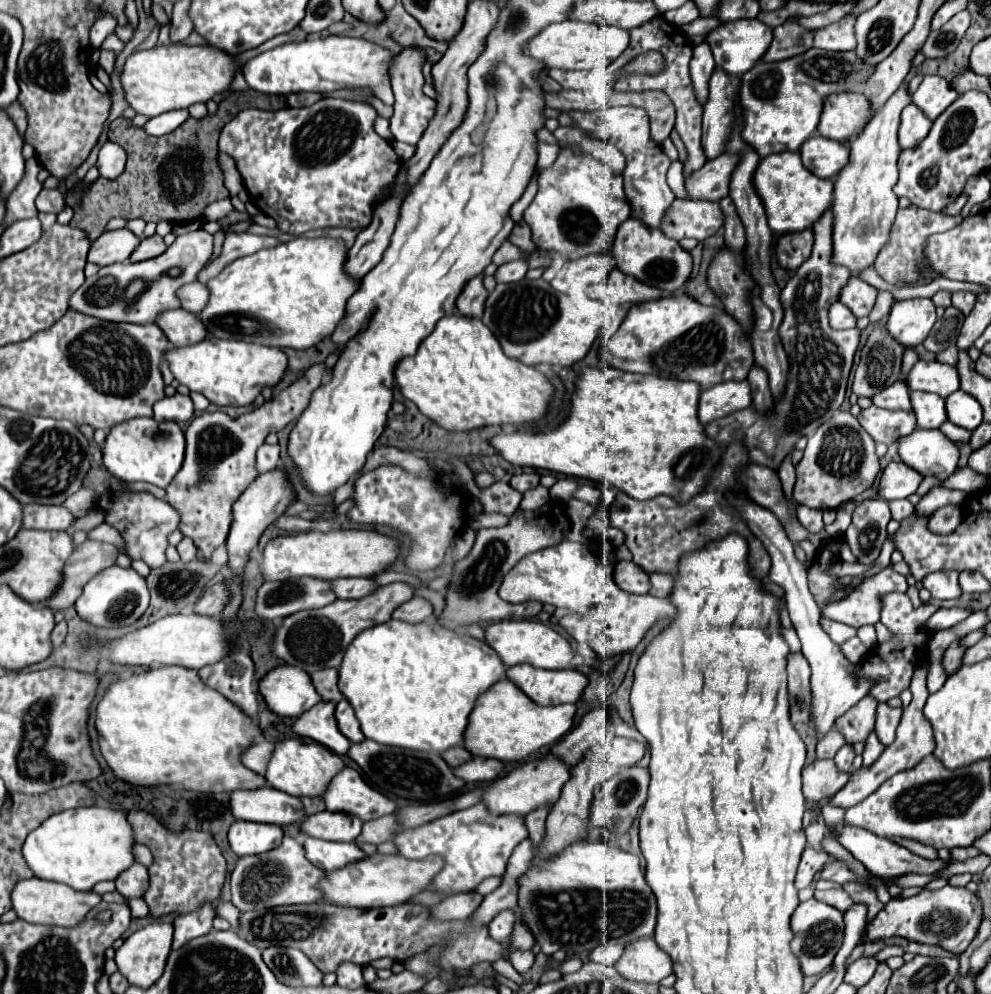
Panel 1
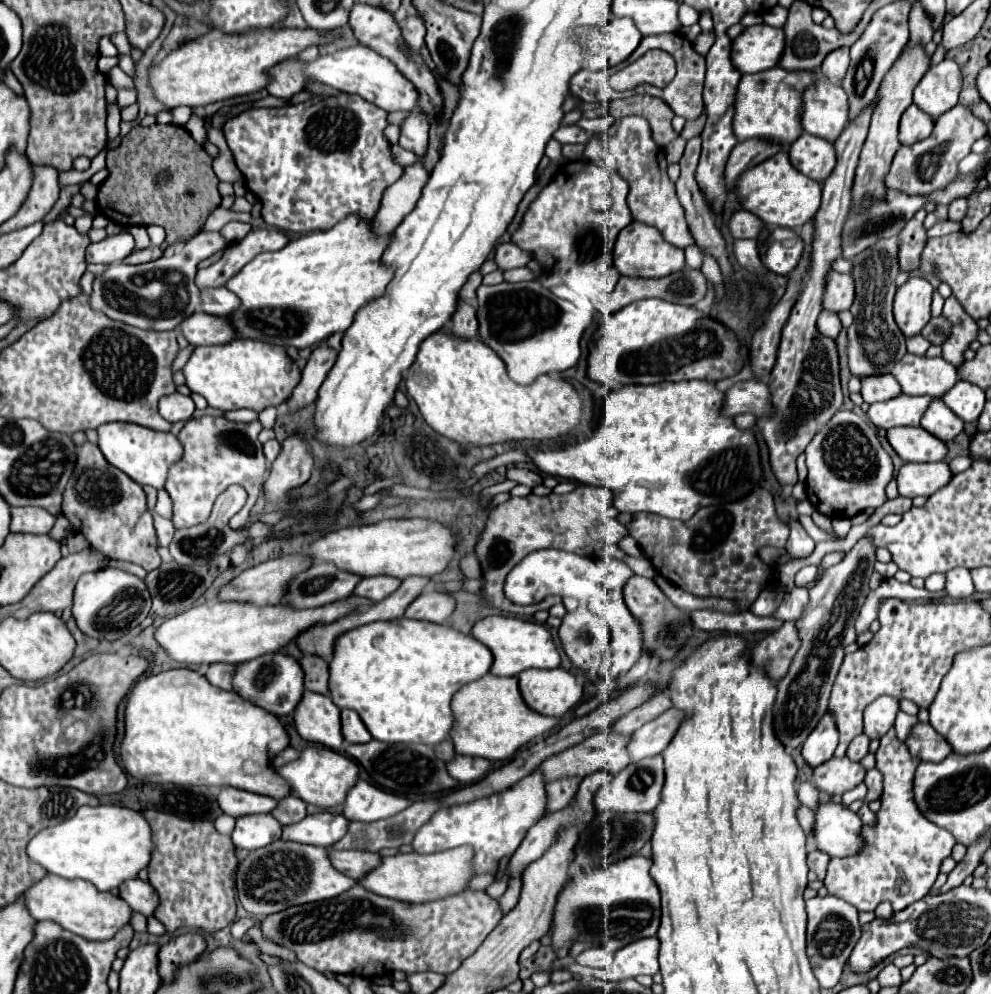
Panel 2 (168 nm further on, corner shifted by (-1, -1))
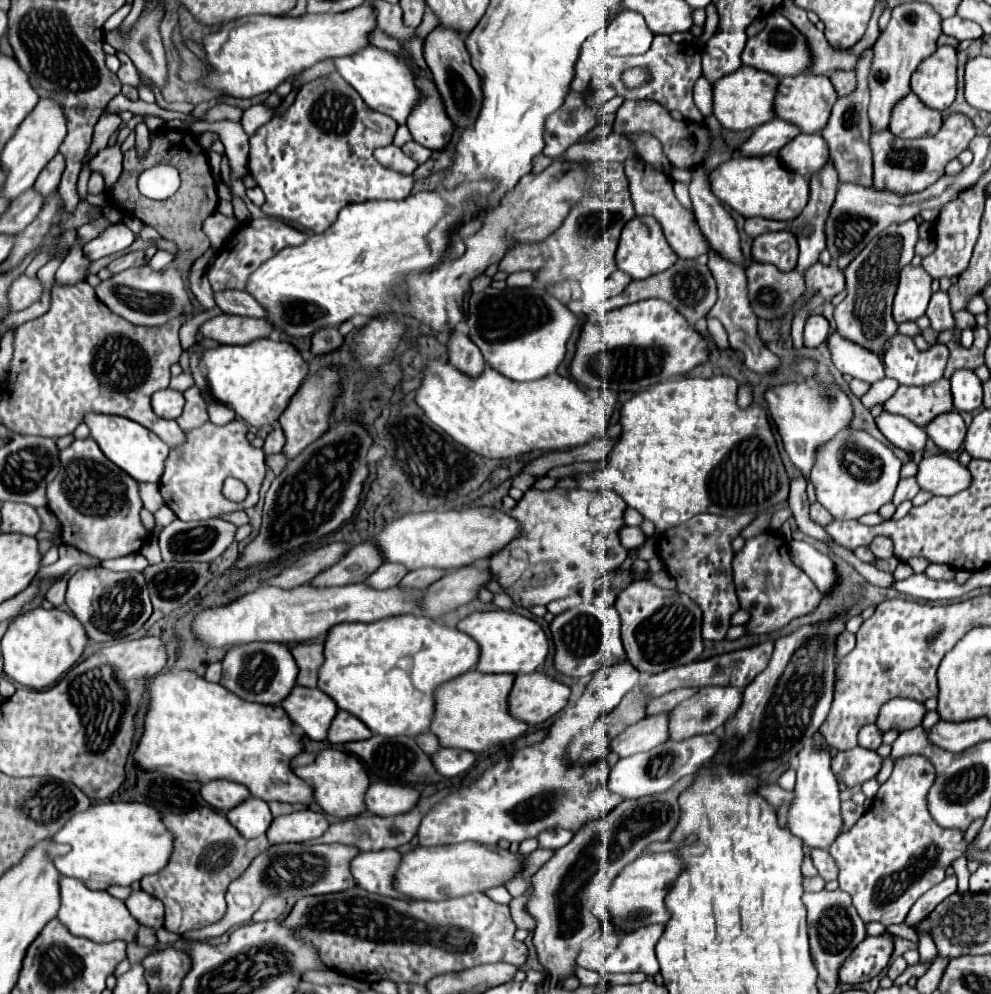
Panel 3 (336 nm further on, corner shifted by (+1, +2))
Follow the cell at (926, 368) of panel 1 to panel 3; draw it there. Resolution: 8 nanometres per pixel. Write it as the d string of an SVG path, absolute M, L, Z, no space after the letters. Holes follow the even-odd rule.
M896 333L894 339L890 339L890 347L886 347L880 357L886 377L896 379L900 385L926 385L942 377L948 349L946 345L932 345L920 351L910 337Z

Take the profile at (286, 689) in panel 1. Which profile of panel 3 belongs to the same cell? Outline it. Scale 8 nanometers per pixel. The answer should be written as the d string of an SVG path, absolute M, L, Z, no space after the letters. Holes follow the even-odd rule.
M248 643L242 647L232 647L222 659L222 679L220 685L238 695L244 701L280 705L282 699L296 685L298 667L288 649L282 643Z

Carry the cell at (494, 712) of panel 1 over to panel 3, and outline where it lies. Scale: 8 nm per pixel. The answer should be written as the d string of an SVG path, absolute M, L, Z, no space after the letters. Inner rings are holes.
M474 669L466 675L458 675L458 679L442 683L442 687L434 691L434 725L430 725L430 731L438 737L440 747L482 753L522 737L528 731L528 725L510 717L506 709L506 697L512 689L512 679L514 675L508 673L486 675Z

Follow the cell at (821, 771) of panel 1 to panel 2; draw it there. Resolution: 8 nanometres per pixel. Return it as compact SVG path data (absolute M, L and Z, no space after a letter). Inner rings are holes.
M830 758L828 762L816 766L810 776L810 784L816 786L824 796L844 794L858 786L866 776L866 770L858 764L844 758Z

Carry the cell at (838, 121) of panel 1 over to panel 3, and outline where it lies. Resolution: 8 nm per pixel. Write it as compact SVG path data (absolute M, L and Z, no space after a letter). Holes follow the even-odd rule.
M802 73L796 77L784 77L784 79L780 79L778 91L774 97L776 117L798 125L804 133L820 133L830 119L830 107L836 103L836 99L838 99L838 95L826 75Z

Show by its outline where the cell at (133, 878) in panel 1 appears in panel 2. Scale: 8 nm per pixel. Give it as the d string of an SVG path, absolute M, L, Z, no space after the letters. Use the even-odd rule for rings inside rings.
M130 878L128 882L122 882L118 886L120 898L136 912L142 912L144 916L152 916L158 906L158 894L152 890L150 882L144 882L140 878Z

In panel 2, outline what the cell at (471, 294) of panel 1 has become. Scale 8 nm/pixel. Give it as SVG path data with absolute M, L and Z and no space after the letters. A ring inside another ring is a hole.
M460 300L458 310L452 316L454 328L452 332L460 338L474 338L478 334L478 320L476 320L476 308L472 308L466 300Z

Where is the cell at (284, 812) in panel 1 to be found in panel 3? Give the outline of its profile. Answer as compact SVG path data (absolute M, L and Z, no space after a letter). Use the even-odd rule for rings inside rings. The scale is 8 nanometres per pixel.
M222 779L202 783L200 785L200 795L208 805L212 805L214 809L224 811L224 813L230 811L232 807L236 807L246 797L250 797L246 787L240 787L234 781L222 781Z

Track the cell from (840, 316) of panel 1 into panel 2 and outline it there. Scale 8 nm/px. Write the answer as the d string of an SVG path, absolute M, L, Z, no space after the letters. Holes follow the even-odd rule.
M824 310L818 318L818 330L820 330L820 334L824 334L828 338L836 338L842 330L842 322L840 322L838 314Z

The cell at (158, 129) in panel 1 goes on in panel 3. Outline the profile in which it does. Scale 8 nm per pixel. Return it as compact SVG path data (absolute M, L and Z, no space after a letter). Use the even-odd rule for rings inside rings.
M230 120L214 123L197 121L190 126L189 130L198 134L208 131L217 133L224 145L224 152L228 161L230 161L230 167L234 167L234 173L238 177L244 177L248 173L248 167L246 167L246 159L248 159L248 135L244 133L240 122Z

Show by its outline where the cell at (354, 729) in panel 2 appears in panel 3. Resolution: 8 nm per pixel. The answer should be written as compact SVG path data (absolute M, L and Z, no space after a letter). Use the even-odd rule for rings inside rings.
M338 711L330 731L328 731L328 741L338 745L338 743L350 743L358 739L370 739L370 729L360 721L354 719L354 715L346 715L346 711Z

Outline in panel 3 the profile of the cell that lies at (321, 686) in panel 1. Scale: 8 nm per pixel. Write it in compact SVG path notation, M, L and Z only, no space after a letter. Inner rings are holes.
M298 643L292 649L292 655L298 663L296 683L302 687L316 687L316 673L322 665L322 643Z

